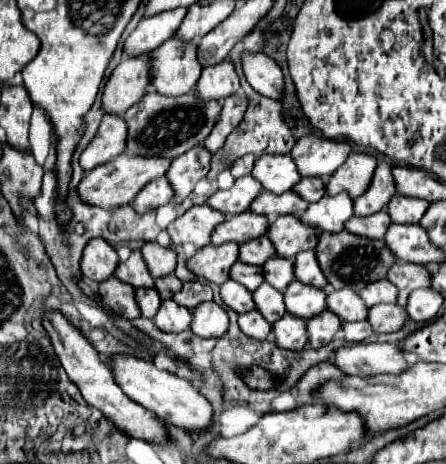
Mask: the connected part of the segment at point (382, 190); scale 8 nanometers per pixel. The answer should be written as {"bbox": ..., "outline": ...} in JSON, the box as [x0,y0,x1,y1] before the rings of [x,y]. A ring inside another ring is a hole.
{"bbox":[353,162,395,216],"outline":[[[379,162],[373,182],[361,198],[353,200],[353,212],[355,216],[371,216],[387,206],[387,202],[395,196],[395,186],[393,186],[393,174],[391,174],[391,164],[389,162]]]}

